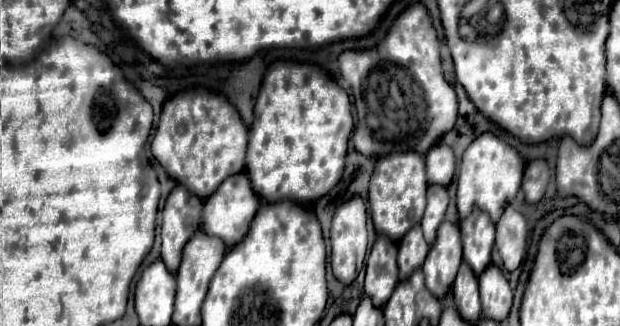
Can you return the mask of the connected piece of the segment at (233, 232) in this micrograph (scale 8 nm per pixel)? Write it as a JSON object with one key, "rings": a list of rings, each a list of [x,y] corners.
{"rings":[[[245,172],[235,174],[233,178],[227,178],[217,188],[217,194],[213,194],[211,198],[205,200],[205,206],[203,206],[203,230],[209,236],[221,238],[223,244],[225,244],[225,250],[229,252],[247,234],[249,224],[251,224],[257,208],[259,208],[259,198],[255,196],[247,174]]]}

